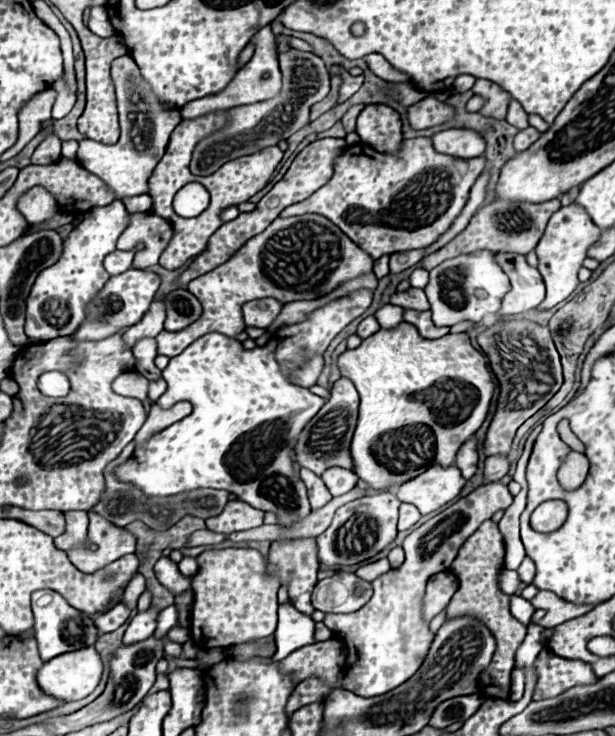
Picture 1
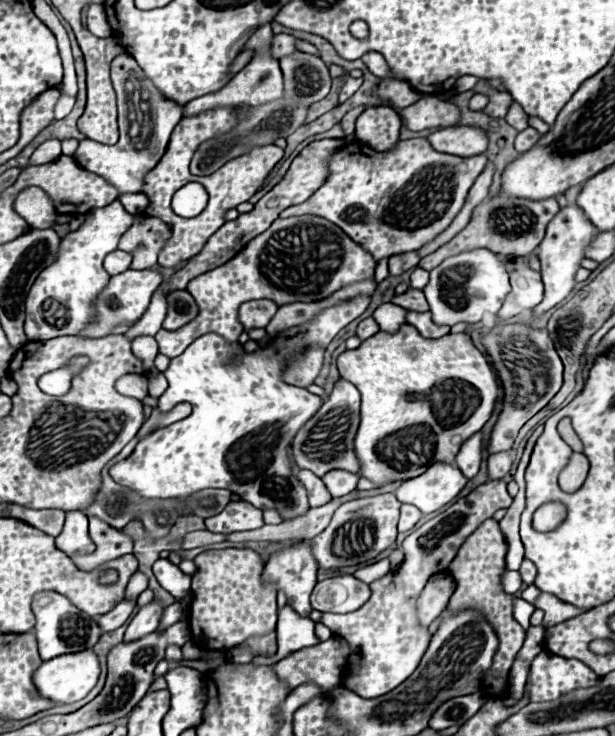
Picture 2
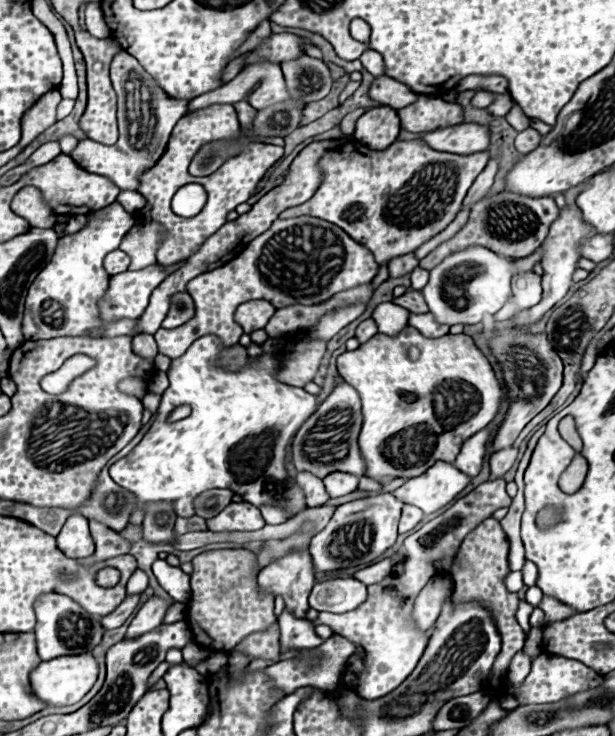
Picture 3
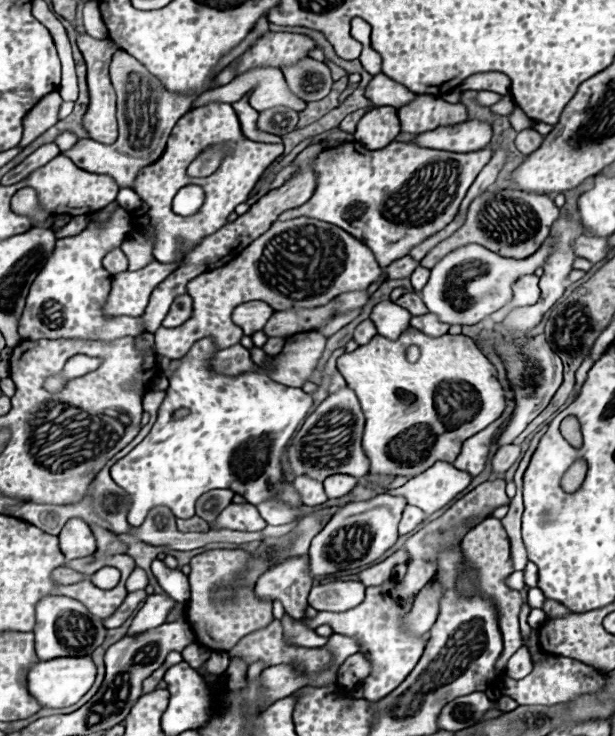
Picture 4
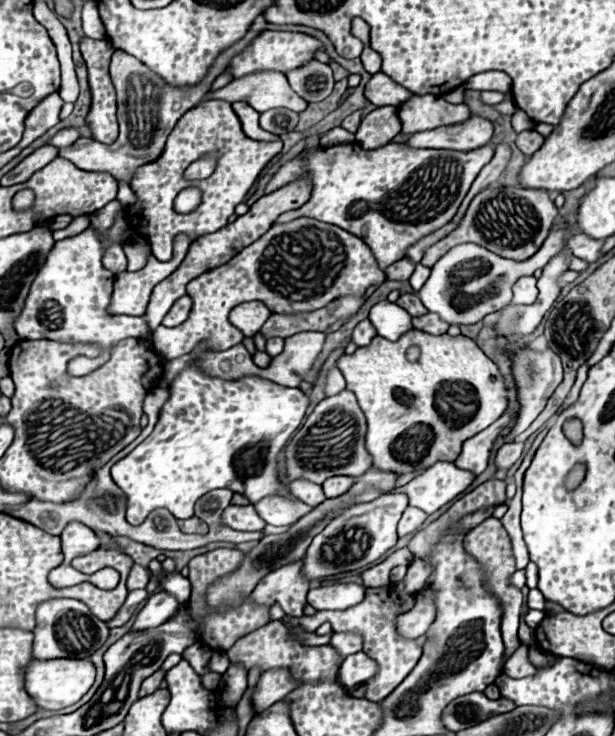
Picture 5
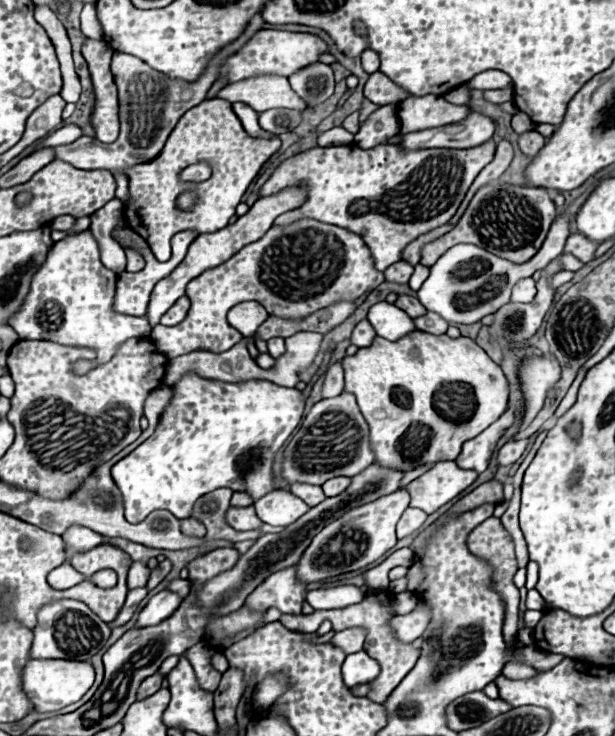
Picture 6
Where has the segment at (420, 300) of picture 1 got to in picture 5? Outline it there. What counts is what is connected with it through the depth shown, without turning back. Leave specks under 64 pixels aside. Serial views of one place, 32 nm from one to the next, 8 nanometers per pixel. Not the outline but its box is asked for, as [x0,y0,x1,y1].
[396,294,428,316]

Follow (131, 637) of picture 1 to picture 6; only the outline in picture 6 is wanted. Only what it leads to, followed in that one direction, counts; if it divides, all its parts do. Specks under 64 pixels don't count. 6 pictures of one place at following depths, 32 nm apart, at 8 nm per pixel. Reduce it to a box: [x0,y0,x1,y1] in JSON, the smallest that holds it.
[136,590,182,628]

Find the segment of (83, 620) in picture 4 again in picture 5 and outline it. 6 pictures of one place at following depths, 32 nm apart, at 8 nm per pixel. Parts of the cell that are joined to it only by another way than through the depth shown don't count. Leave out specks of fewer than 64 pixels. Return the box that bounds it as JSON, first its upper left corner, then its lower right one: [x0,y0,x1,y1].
[32,598,110,660]

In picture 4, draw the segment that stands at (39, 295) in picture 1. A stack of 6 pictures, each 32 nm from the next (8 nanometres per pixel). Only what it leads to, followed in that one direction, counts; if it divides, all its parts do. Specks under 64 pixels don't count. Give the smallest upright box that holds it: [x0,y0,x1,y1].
[18,208,146,342]

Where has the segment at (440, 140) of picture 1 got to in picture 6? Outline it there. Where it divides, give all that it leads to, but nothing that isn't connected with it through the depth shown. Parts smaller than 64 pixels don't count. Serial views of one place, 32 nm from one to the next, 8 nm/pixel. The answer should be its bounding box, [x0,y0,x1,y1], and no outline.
[398,110,494,150]

